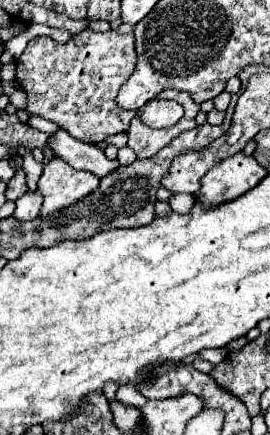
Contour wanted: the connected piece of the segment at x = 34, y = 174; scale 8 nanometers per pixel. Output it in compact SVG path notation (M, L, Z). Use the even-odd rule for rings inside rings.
M20 149L20 157L24 159L24 165L22 165L22 169L28 173L28 189L36 189L36 183L38 183L38 179L40 179L40 175L42 175L42 169L44 169L44 163L42 161L36 161L34 157L32 157L32 151L28 151L28 149Z

